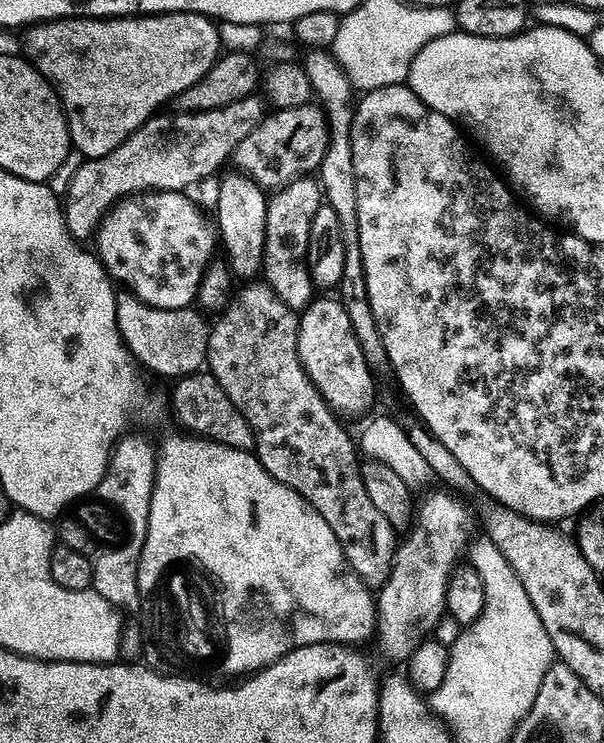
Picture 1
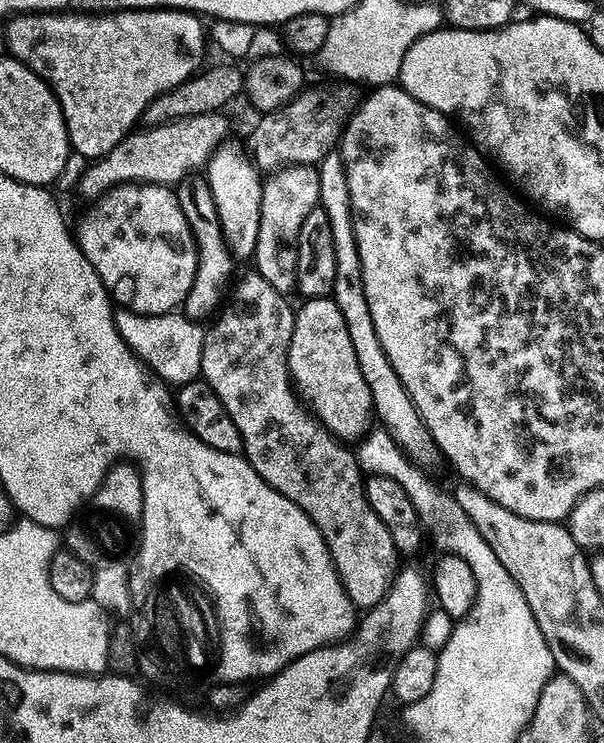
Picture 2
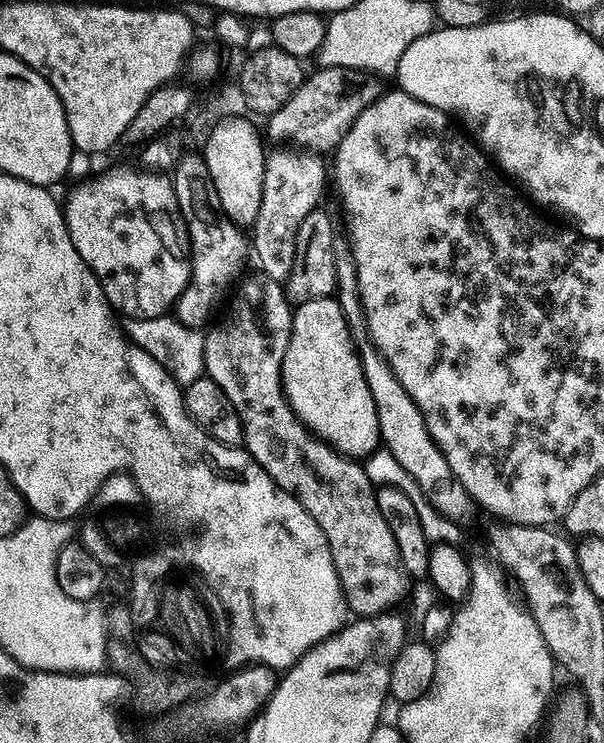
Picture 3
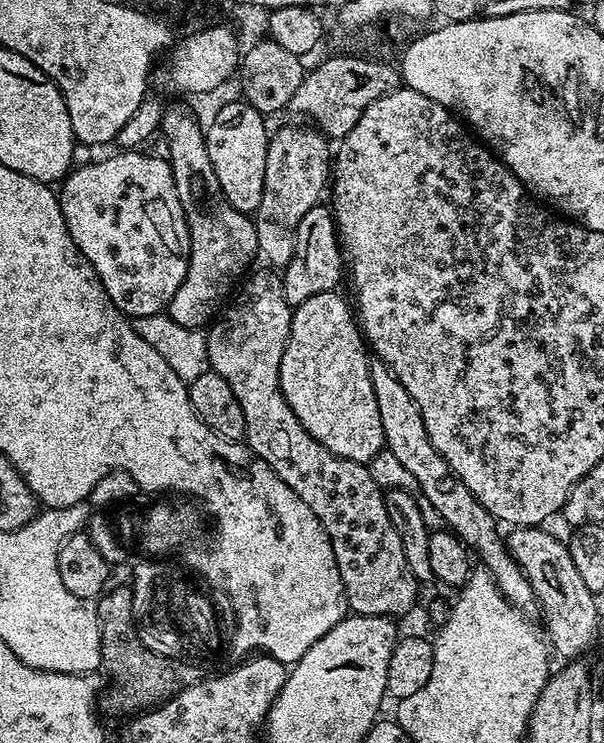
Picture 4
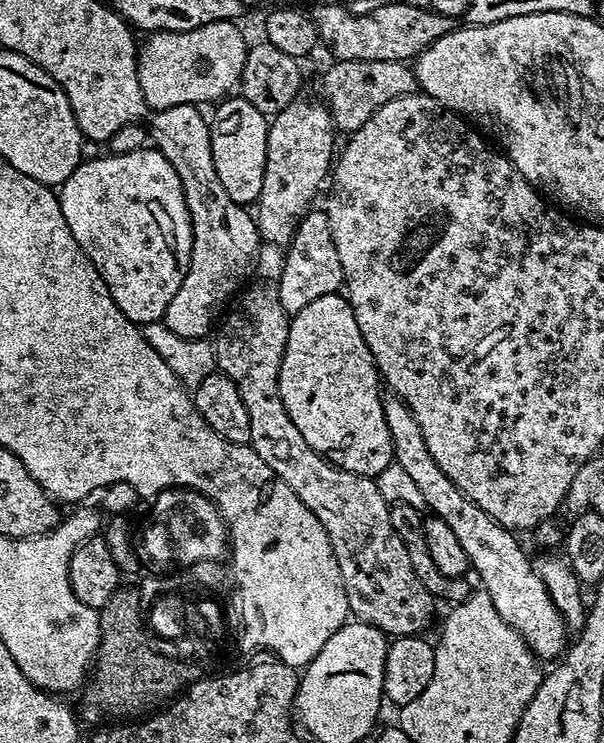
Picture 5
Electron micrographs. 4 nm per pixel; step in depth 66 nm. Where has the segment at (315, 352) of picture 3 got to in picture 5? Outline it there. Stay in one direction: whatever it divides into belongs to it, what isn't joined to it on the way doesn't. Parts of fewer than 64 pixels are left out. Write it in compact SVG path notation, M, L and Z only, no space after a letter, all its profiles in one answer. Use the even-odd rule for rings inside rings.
M331 292L322 298L314 298L310 306L291 317L280 363L280 397L286 414L290 414L290 422L298 426L298 434L302 434L302 438L306 438L309 446L327 463L359 476L375 478L394 462L380 388L382 377L376 371L376 363L362 338L362 330L358 330L347 295Z

